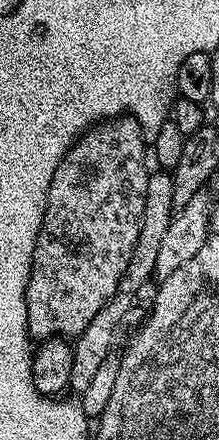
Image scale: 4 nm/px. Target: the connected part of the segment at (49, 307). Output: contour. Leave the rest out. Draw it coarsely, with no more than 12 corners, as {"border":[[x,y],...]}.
{"border":[[95,121],[48,188],[31,339],[73,340],[132,260],[151,171]]}

